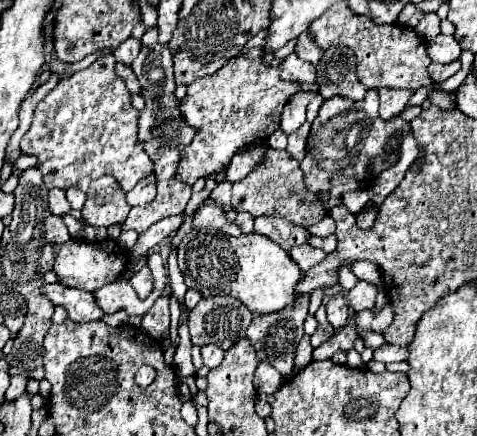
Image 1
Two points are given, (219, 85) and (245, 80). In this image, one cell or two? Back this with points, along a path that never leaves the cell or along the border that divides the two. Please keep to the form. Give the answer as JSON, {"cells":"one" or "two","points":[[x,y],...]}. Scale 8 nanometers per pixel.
{"cells":"one","points":[[231,82]]}

